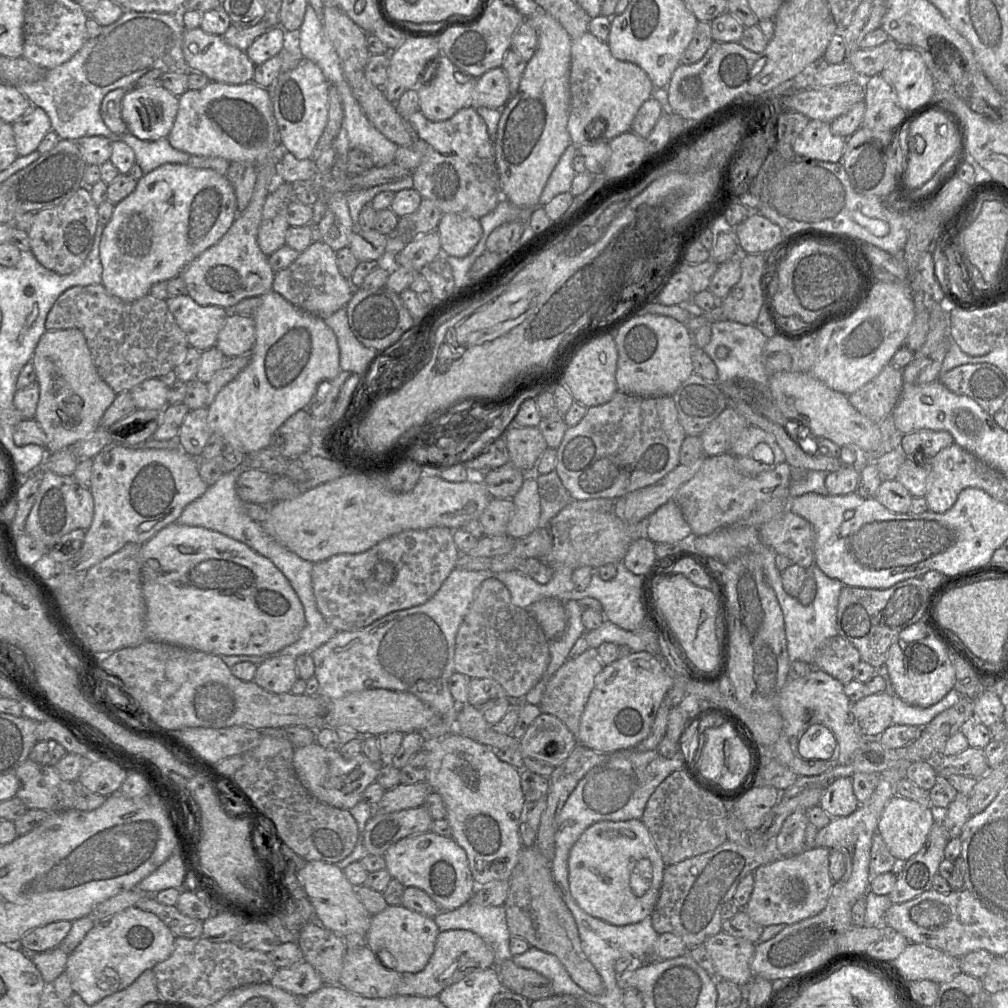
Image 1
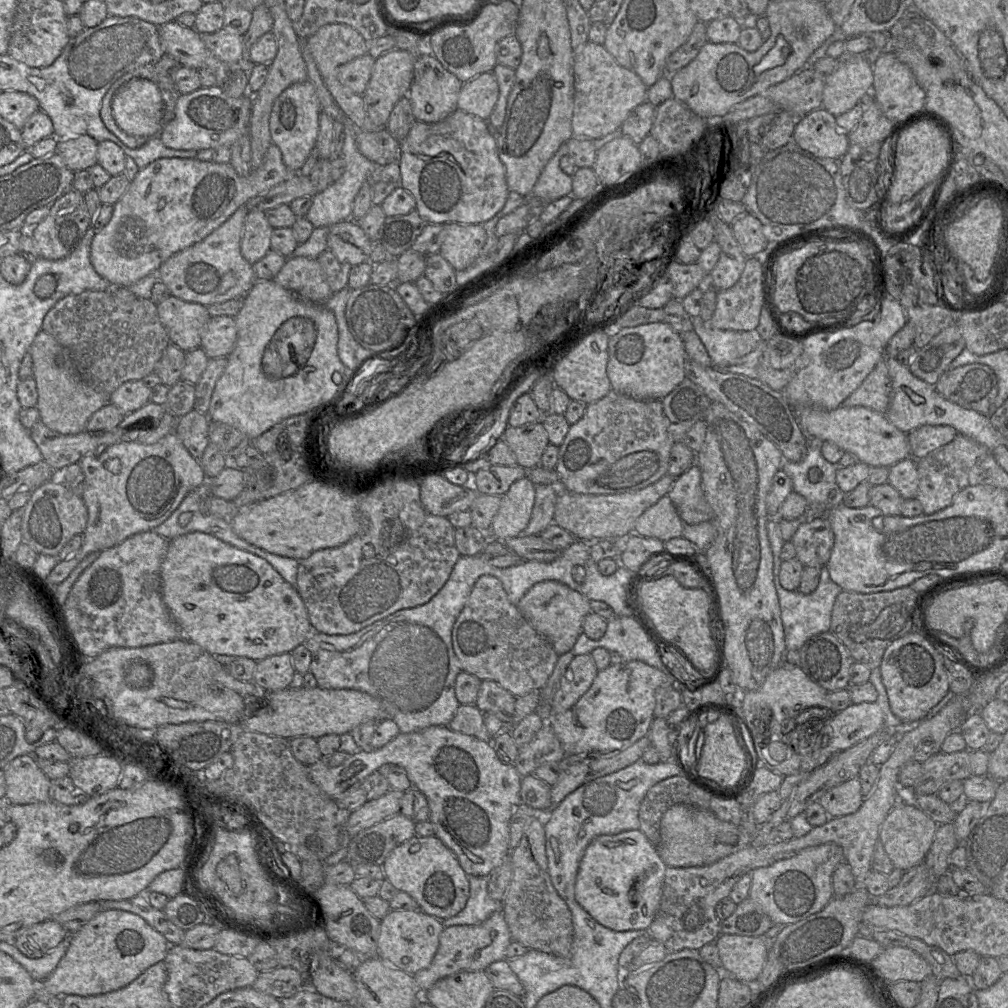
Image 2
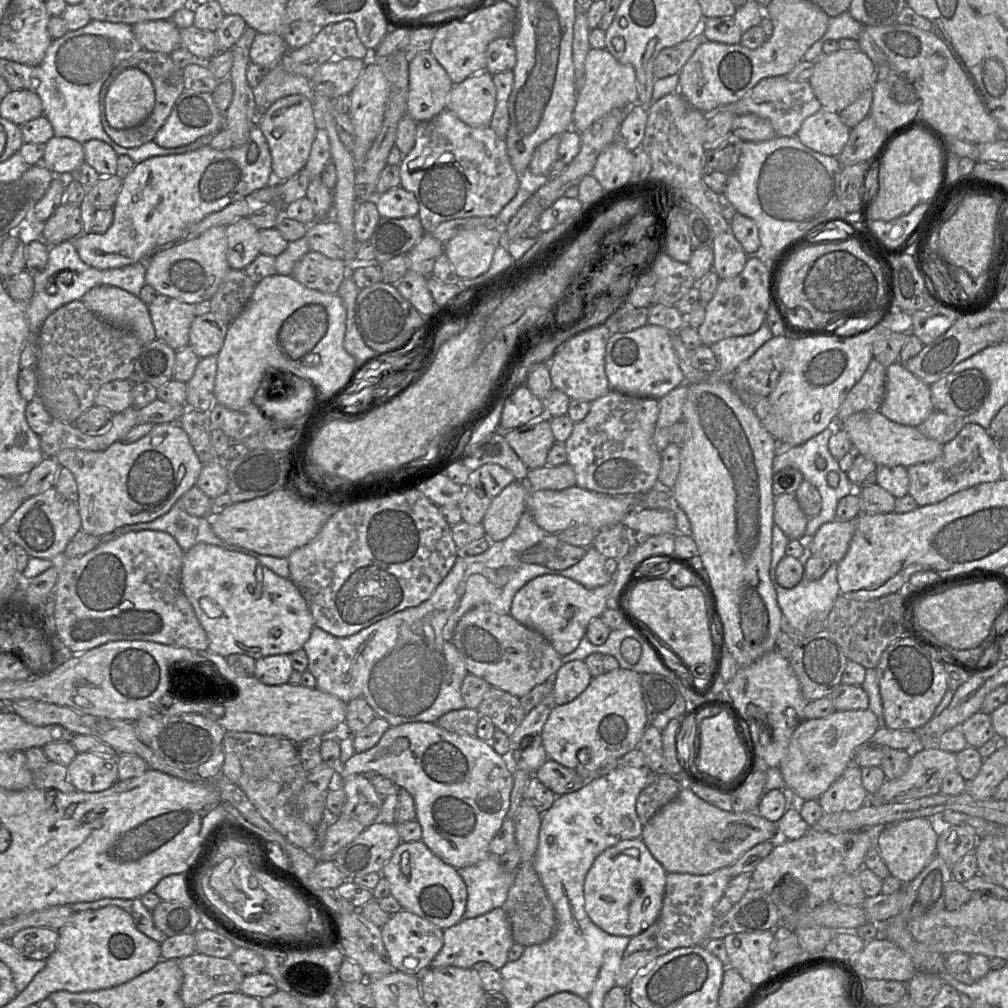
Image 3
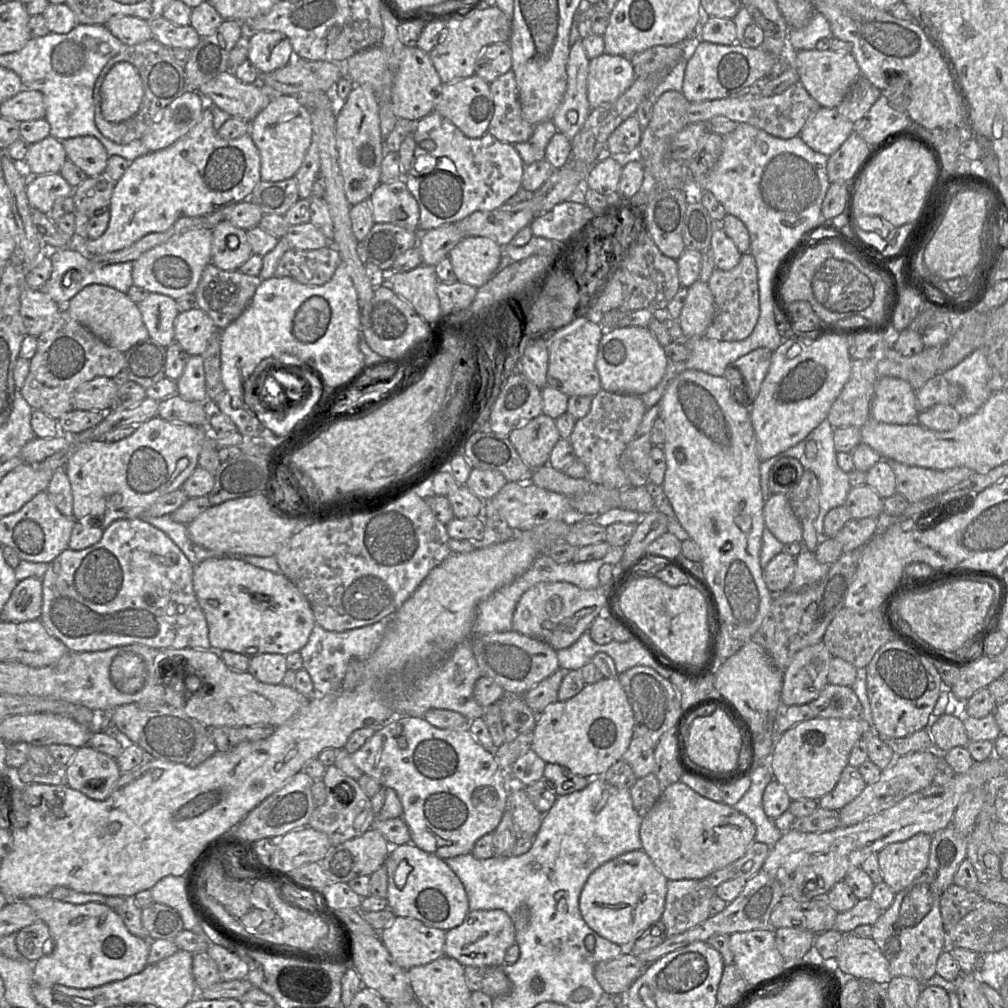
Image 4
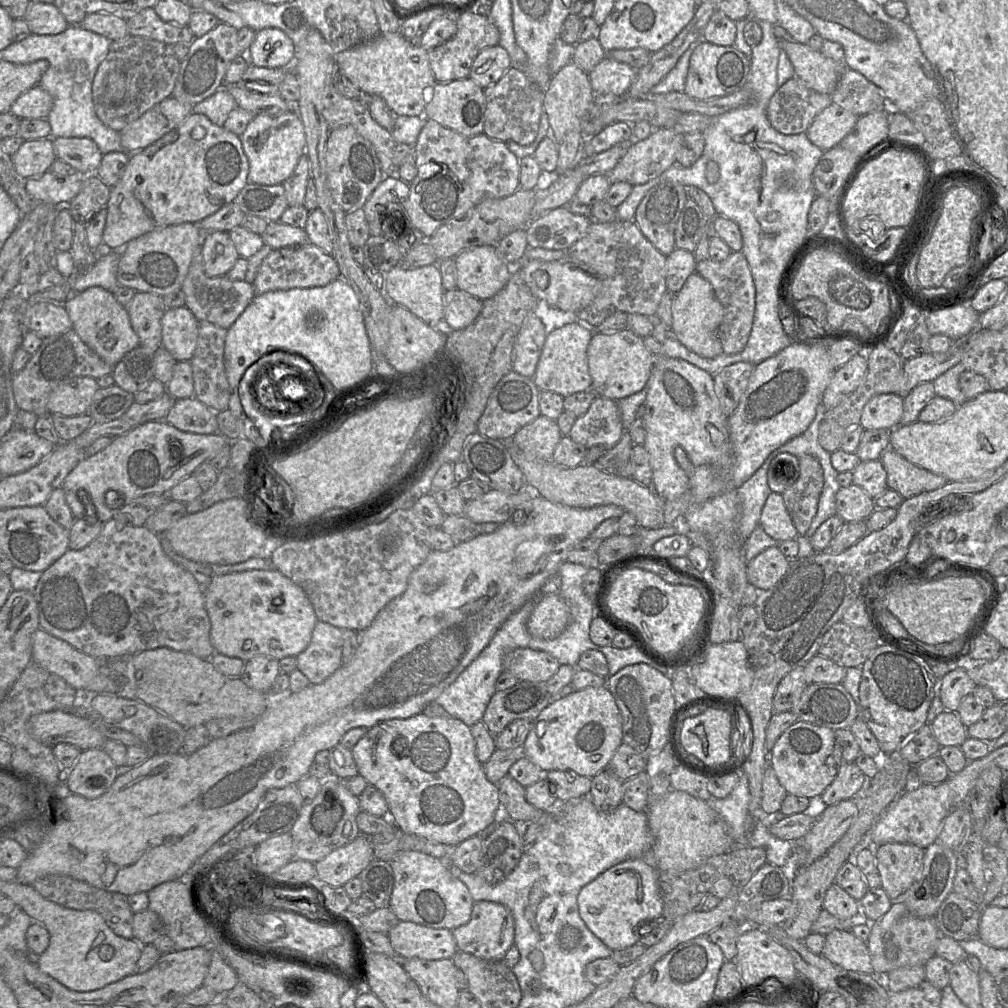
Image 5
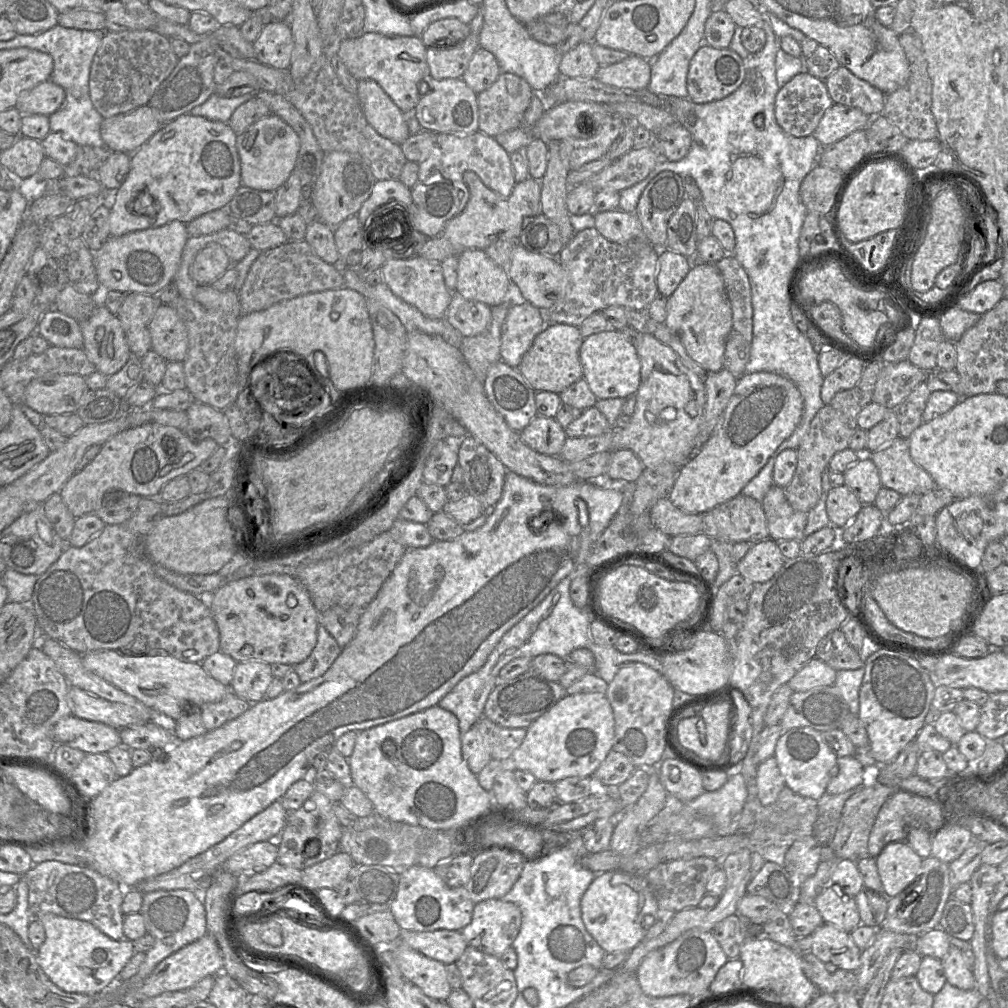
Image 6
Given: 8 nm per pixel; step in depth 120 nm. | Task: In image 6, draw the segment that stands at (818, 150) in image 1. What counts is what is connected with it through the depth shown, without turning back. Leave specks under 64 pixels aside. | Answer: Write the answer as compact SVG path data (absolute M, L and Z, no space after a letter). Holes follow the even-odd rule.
M833 103L824 113L813 136L821 146L833 144L852 132L865 129L871 117L859 108Z

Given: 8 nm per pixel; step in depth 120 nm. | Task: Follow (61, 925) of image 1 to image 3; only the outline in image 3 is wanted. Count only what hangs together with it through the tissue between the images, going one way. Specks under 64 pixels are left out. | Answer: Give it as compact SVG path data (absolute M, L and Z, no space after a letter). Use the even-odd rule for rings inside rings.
M29 927L18 931L9 942L25 958L46 960L56 949L58 938L54 929Z

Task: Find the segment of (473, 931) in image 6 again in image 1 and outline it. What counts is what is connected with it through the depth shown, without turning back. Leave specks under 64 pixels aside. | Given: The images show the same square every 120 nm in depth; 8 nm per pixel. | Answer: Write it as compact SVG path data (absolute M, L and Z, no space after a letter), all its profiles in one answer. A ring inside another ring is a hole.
M464 929L441 931L425 968L417 973L402 973L397 983L396 995L438 997L441 991L468 974L490 967L495 967L494 951L479 935Z

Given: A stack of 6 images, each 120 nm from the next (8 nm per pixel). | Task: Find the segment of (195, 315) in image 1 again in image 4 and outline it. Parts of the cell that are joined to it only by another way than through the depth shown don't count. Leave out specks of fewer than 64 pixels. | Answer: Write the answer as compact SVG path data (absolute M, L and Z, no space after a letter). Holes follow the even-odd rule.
M149 293L141 302L136 303L149 337L164 347L174 340L174 320L179 314L176 300L159 294Z

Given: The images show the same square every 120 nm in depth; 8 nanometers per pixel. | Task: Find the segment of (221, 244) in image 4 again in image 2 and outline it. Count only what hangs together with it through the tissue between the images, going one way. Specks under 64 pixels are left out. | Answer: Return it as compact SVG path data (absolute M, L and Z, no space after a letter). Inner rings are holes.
M249 211L244 223L240 248L242 256L250 264L256 263L271 250L273 229L264 211Z

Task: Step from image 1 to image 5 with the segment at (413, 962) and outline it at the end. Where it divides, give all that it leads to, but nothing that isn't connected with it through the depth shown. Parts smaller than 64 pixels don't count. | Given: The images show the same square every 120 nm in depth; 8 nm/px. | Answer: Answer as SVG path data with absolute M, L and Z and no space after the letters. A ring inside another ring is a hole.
M399 921L388 933L391 946L401 960L452 958L458 951L452 930L435 929L413 922Z

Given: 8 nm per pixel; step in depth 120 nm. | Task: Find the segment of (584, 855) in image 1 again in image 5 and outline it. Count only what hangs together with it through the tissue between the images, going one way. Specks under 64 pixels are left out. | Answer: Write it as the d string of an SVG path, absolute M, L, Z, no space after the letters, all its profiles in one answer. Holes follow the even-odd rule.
M643 858L622 861L600 874L582 887L577 898L579 914L589 930L613 951L623 950L639 942L642 937L641 925L662 917L664 901L659 889L659 871Z

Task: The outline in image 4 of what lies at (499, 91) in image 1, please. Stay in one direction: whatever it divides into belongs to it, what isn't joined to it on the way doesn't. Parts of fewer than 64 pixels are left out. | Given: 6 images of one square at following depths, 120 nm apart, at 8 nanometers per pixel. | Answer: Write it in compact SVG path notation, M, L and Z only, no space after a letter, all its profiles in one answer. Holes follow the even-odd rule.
M474 74L464 79L443 84L435 110L457 126L467 137L480 138L488 132L494 113L490 84Z

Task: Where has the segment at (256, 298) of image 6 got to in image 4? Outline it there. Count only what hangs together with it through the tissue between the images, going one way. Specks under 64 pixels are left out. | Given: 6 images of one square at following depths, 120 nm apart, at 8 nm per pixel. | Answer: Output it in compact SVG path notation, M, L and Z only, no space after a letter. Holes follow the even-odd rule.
M332 243L315 250L290 249L279 260L275 277L289 277L304 285L320 286L330 281L340 262L340 254Z

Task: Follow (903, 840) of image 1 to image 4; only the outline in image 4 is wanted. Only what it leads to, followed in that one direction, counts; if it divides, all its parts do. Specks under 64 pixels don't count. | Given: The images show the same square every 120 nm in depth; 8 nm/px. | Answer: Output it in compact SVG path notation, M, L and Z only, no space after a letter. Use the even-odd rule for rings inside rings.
M919 833L908 840L884 846L877 852L883 882L896 894L908 887L928 866L932 835Z

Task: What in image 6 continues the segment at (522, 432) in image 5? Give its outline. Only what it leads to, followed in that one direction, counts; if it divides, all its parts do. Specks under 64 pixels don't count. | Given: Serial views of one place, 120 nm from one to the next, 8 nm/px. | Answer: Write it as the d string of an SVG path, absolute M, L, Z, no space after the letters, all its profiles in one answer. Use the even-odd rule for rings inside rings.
M537 415L520 433L522 441L533 450L550 456L559 456L567 439L556 418Z

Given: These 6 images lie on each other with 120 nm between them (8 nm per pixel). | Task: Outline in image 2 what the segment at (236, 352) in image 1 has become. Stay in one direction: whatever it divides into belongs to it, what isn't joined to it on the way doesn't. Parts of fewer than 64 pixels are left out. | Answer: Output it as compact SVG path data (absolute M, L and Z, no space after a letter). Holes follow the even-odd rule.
M230 316L210 317L201 335L201 347L209 359L227 357L237 340L235 319Z

